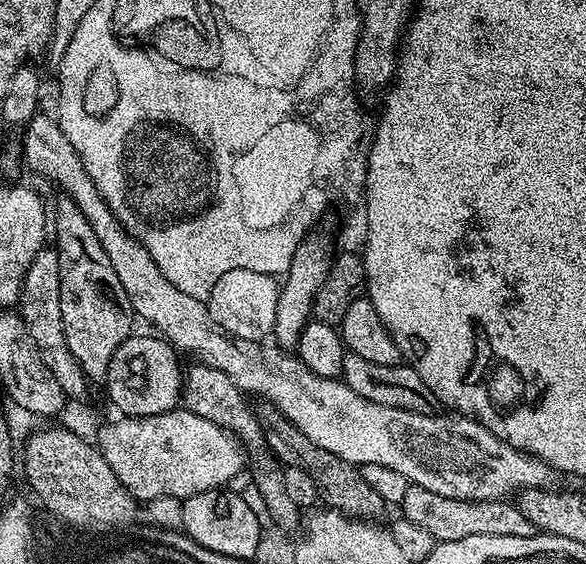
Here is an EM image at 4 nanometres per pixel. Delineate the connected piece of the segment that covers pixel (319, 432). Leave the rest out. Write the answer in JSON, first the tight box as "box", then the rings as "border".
{"box":[23,113,559,501],"border":[[[38,113],[28,120],[26,127],[29,128],[25,131],[25,147],[23,146],[24,166],[29,166],[31,170],[38,171],[49,179],[57,179],[58,185],[65,190],[62,192],[73,199],[79,205],[79,209],[83,209],[87,221],[91,221],[91,229],[95,229],[95,237],[103,241],[103,249],[107,249],[107,257],[111,257],[111,265],[115,265],[115,274],[118,275],[123,290],[131,301],[134,316],[138,320],[146,319],[154,327],[152,330],[178,352],[187,351],[194,355],[192,358],[196,362],[205,363],[211,369],[219,369],[219,373],[227,373],[227,377],[231,377],[231,381],[235,381],[235,385],[245,392],[246,396],[262,395],[265,401],[278,407],[302,433],[311,437],[315,445],[335,453],[335,457],[343,457],[343,461],[348,463],[387,465],[387,469],[403,473],[403,477],[407,477],[412,486],[431,489],[431,493],[439,493],[439,497],[451,497],[459,501],[499,499],[527,489],[553,489],[558,486],[559,472],[556,467],[550,467],[542,459],[535,459],[525,451],[516,451],[510,443],[495,437],[495,433],[491,433],[476,419],[465,417],[460,420],[462,423],[457,423],[458,416],[453,413],[424,415],[411,413],[407,409],[375,405],[375,401],[359,397],[359,393],[355,393],[340,378],[328,379],[316,375],[311,369],[307,369],[307,365],[301,362],[296,354],[288,350],[277,345],[265,348],[264,342],[244,340],[243,337],[233,336],[224,331],[219,322],[211,317],[206,300],[191,297],[191,293],[183,293],[183,289],[175,289],[175,285],[171,285],[171,281],[163,277],[159,265],[155,265],[155,261],[149,256],[149,250],[138,240],[136,243],[127,232],[121,231],[121,223],[117,220],[120,218],[106,203],[105,198],[97,192],[95,181],[91,181],[83,161],[68,137],[61,132],[61,125],[56,118],[49,116],[48,119],[44,113]]]}

